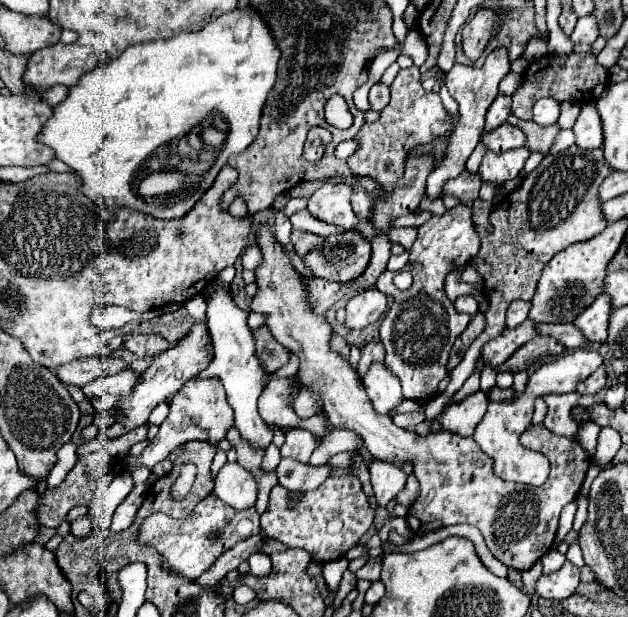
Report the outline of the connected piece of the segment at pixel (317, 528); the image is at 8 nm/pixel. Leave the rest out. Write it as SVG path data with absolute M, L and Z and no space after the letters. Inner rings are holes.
M330 476L318 490L302 492L294 508L288 504L288 494L286 488L272 488L270 508L260 516L262 530L268 538L280 540L290 548L306 550L316 562L342 558L372 526L374 510L370 508L356 476Z

